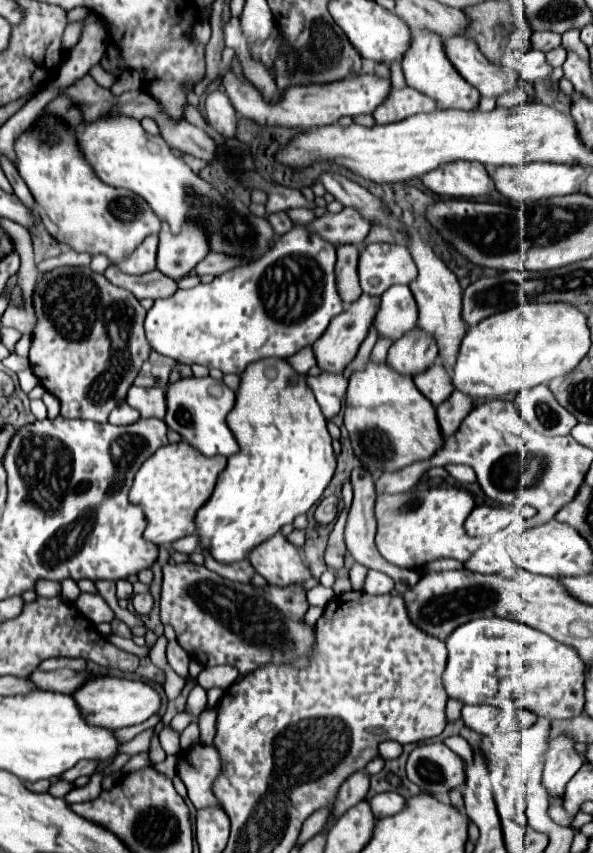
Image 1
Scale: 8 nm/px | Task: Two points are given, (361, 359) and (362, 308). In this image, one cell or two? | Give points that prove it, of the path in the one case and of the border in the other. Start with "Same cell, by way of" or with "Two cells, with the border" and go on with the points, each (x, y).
Two cells, with the border (342, 373), (346, 369), (347, 365), (349, 365), (356, 357), (361, 344), (368, 336), (370, 327), (373, 324)

